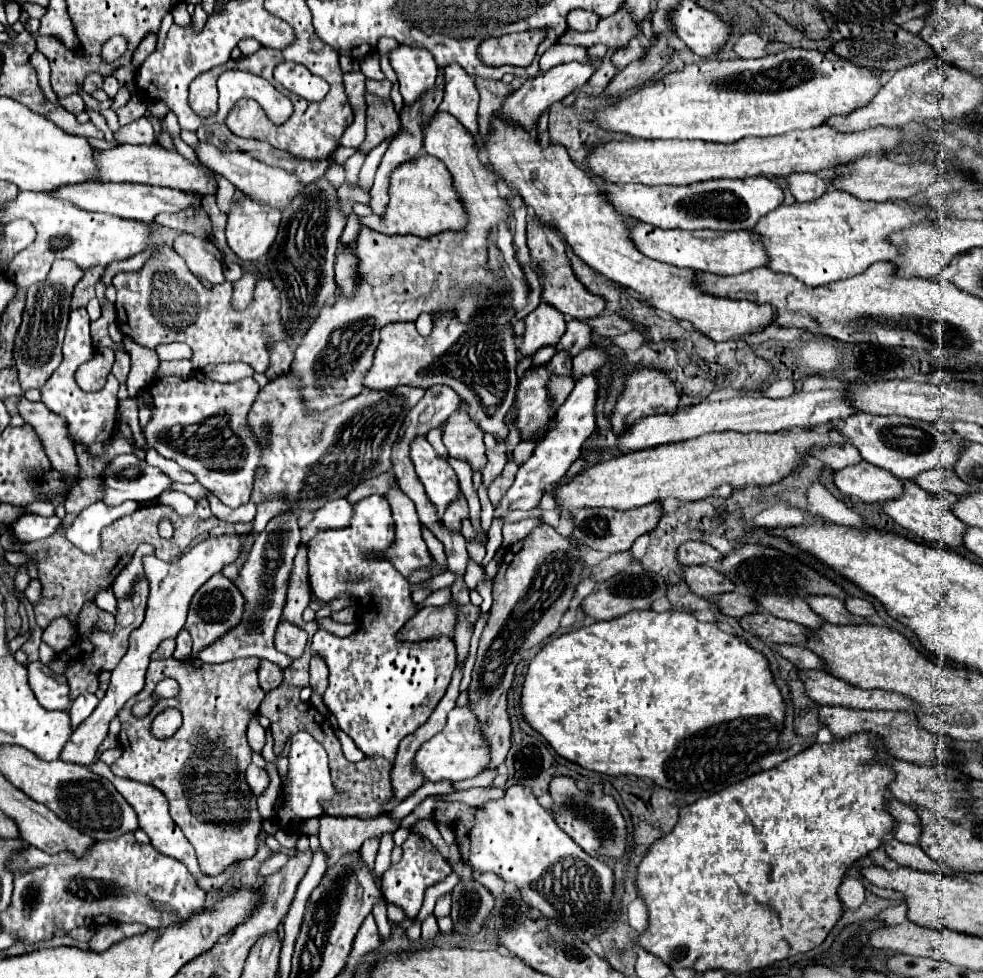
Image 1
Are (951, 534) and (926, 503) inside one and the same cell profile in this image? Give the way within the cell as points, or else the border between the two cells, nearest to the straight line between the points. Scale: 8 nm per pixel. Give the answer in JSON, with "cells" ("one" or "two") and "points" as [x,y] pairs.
{"cells":"one","points":[[949,532],[925,516]]}

